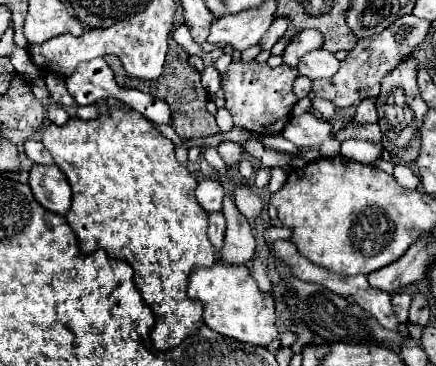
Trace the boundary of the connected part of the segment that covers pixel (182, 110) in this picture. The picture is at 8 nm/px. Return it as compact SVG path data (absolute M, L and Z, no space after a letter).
M173 46L173 58L167 58L163 68L163 74L149 82L149 80L135 80L135 78L129 78L127 74L123 74L123 68L121 68L121 61L116 55L107 55L105 60L109 64L109 68L115 72L115 82L121 86L121 88L135 88L135 90L141 90L141 92L147 92L163 102L169 104L171 108L171 126L173 130L177 132L177 136L181 138L205 138L205 136L211 136L211 134L217 134L219 128L215 124L215 118L213 114L207 112L205 104L207 104L207 90L201 86L201 78L199 78L199 72L193 70L189 64L187 64L187 52L181 50L179 46L175 48Z

